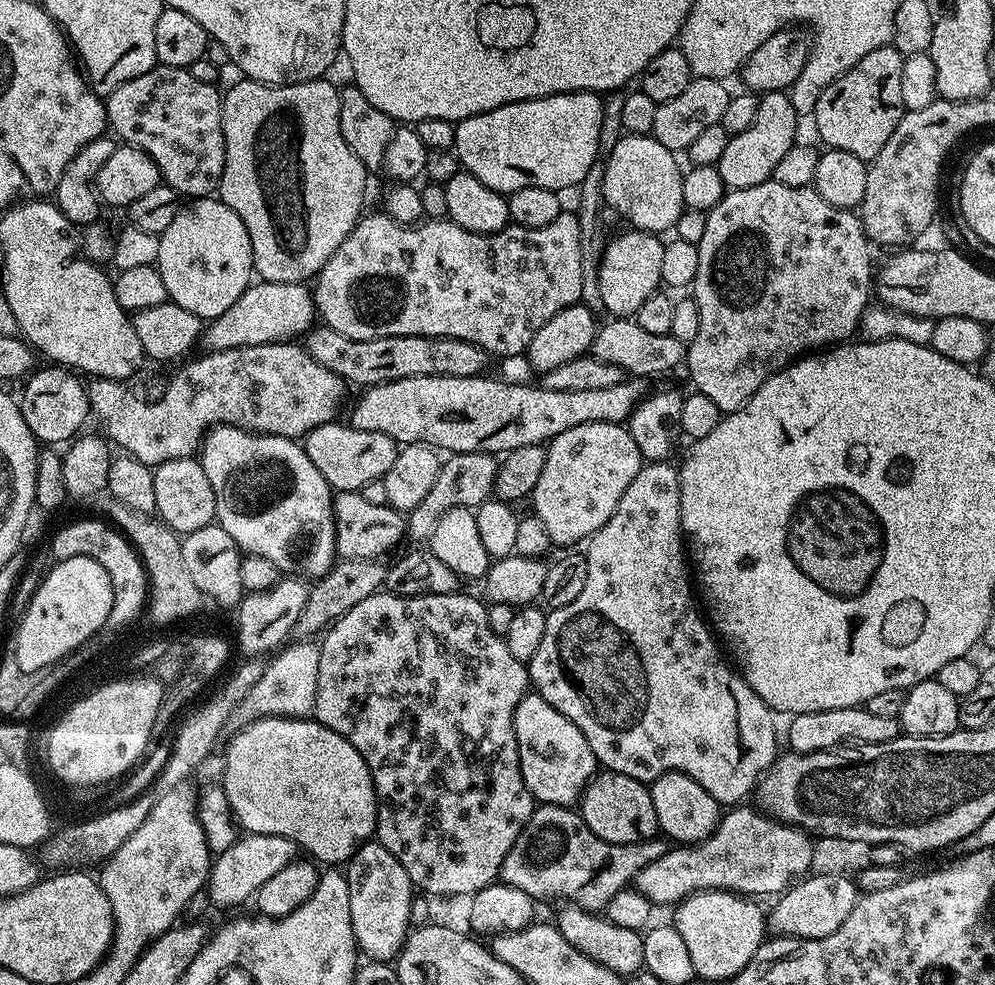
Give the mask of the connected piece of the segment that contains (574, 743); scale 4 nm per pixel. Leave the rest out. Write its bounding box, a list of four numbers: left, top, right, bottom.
[514,690,598,805]

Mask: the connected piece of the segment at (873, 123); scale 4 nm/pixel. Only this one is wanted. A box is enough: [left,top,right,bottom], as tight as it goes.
[814,46,906,162]

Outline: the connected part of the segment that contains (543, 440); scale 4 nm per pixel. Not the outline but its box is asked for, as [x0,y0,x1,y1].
[346,374,649,454]

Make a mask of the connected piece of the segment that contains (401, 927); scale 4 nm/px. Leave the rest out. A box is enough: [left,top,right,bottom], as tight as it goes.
[346,842,414,961]

